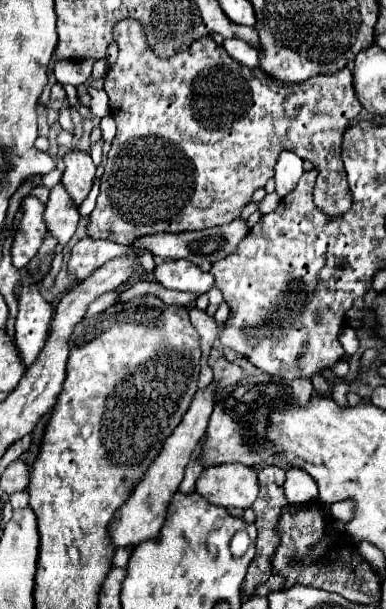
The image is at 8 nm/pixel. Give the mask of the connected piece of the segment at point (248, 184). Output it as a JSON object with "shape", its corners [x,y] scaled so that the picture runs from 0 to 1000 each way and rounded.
{"shape":[[[334,30],[303,36],[293,56],[308,72],[308,95],[272,122],[272,151],[282,154],[293,197],[303,200],[303,223],[293,227],[277,273],[262,289],[251,338],[225,361],[225,388],[334,404],[355,388],[593,368],[624,355],[655,315],[681,309],[707,289],[718,256],[733,246],[754,246],[821,273],[826,289],[811,325],[826,343],[868,358],[909,345],[909,315],[878,243],[889,217],[935,184],[935,171],[925,167],[904,112],[790,131],[780,144],[780,138],[712,135],[712,128],[671,112],[645,115],[624,108],[541,59],[505,66],[484,82],[443,95],[412,95],[391,82],[360,33]]]}

